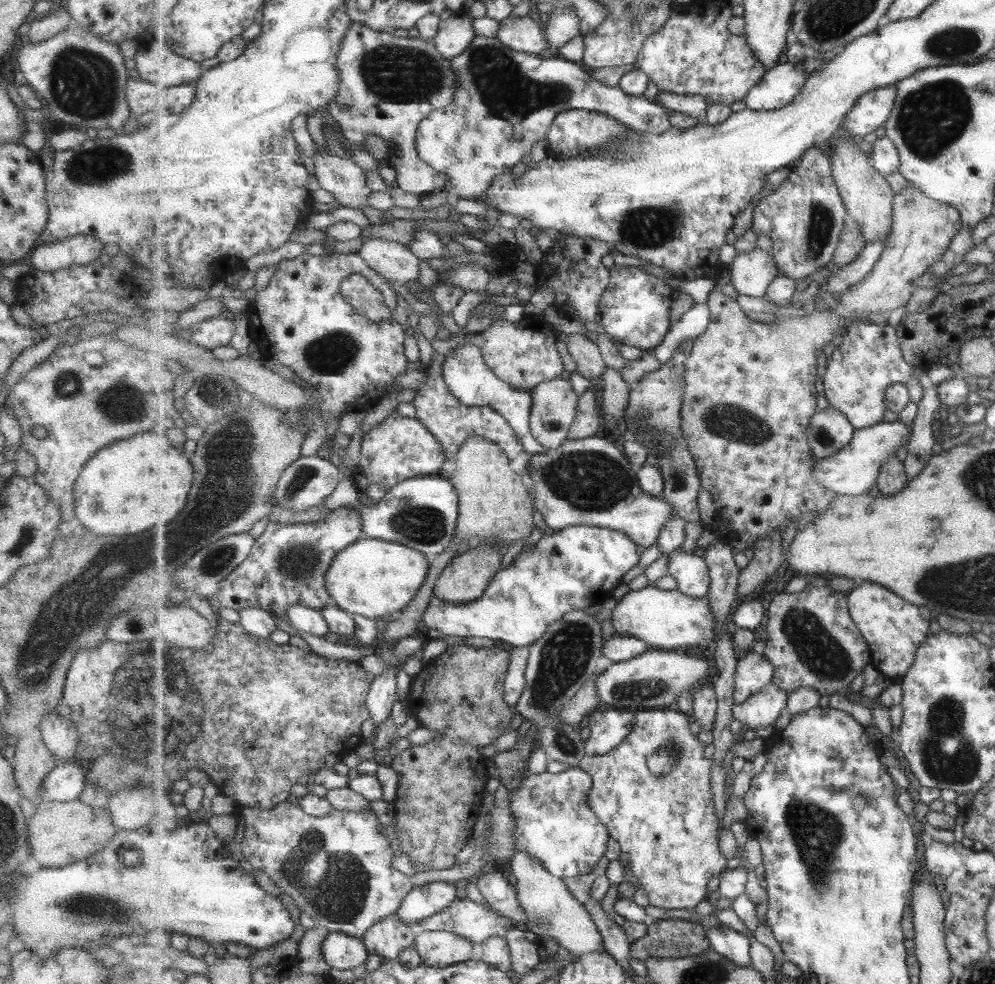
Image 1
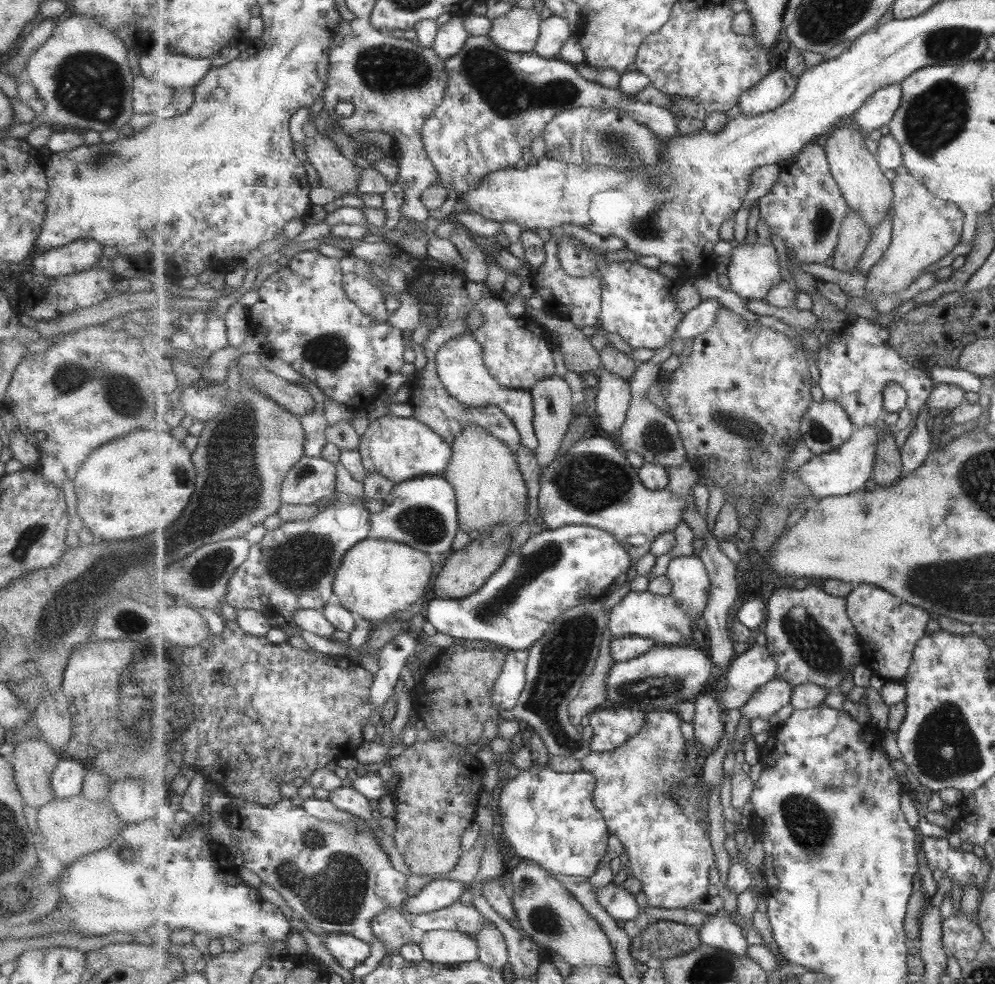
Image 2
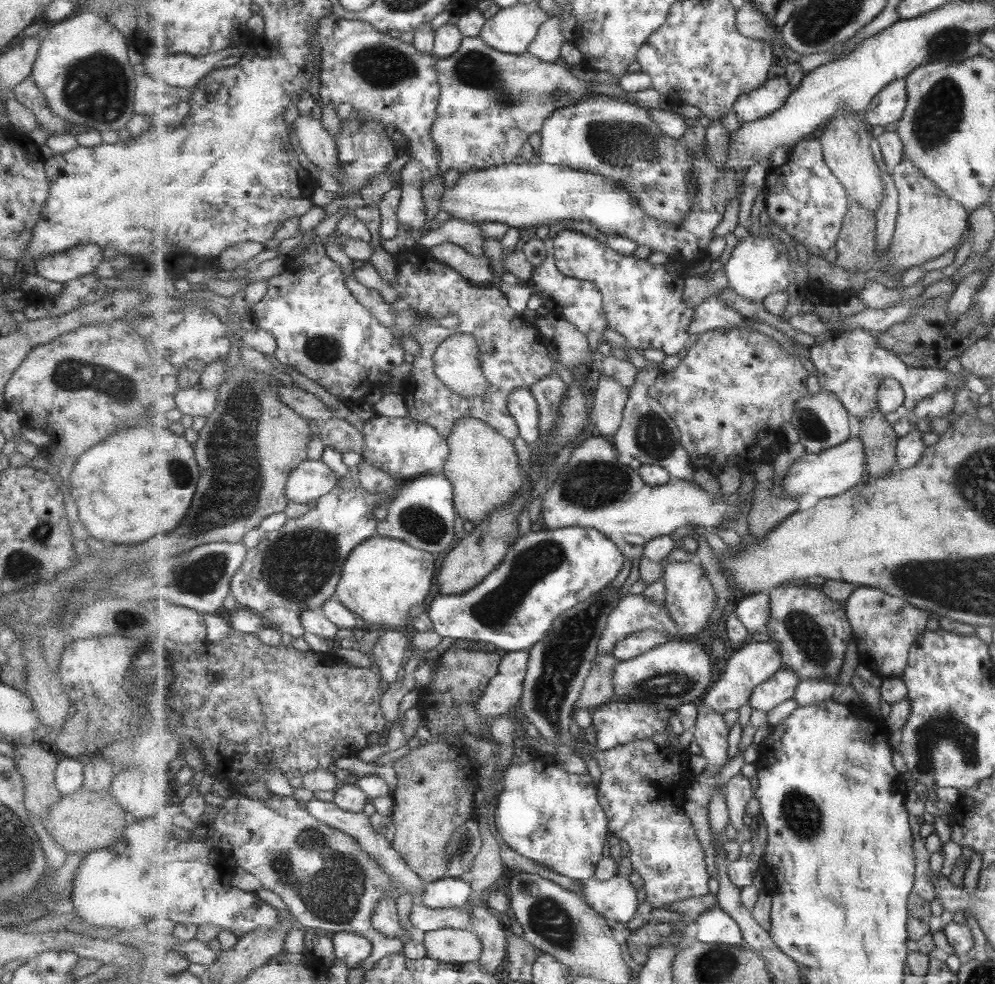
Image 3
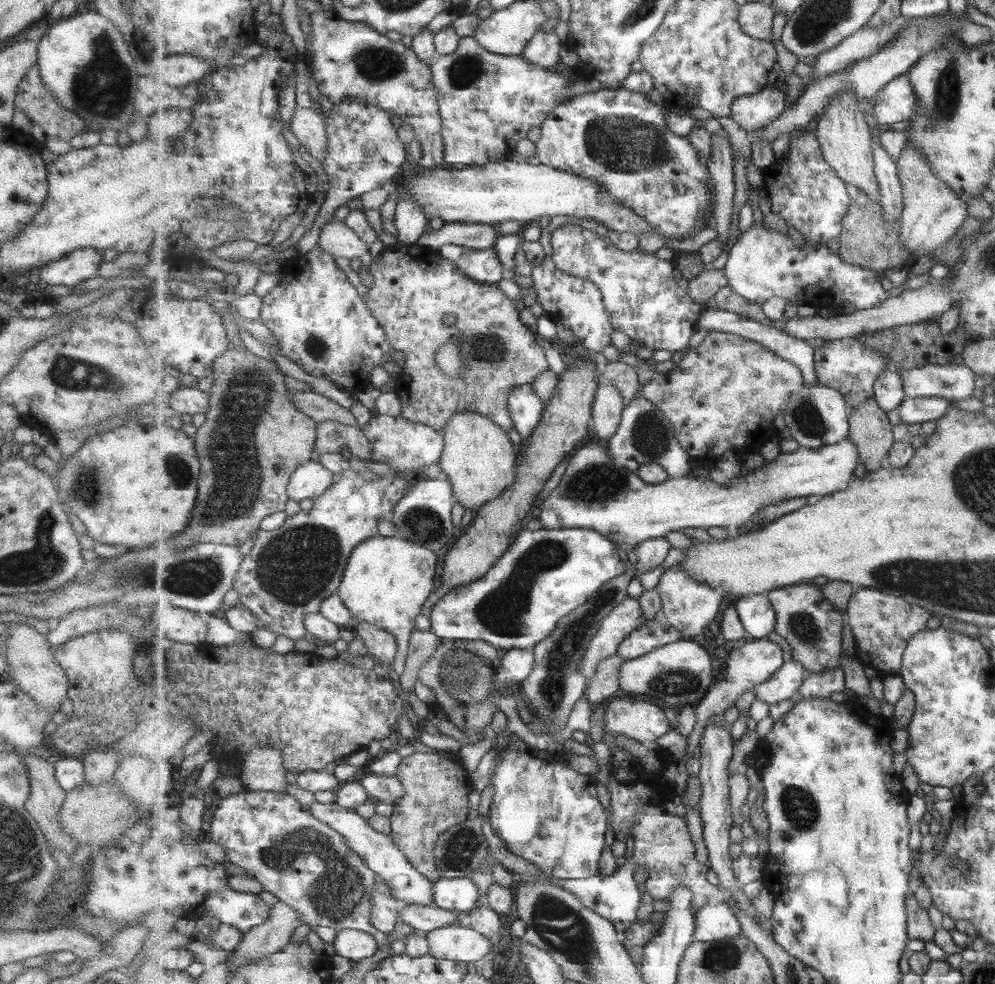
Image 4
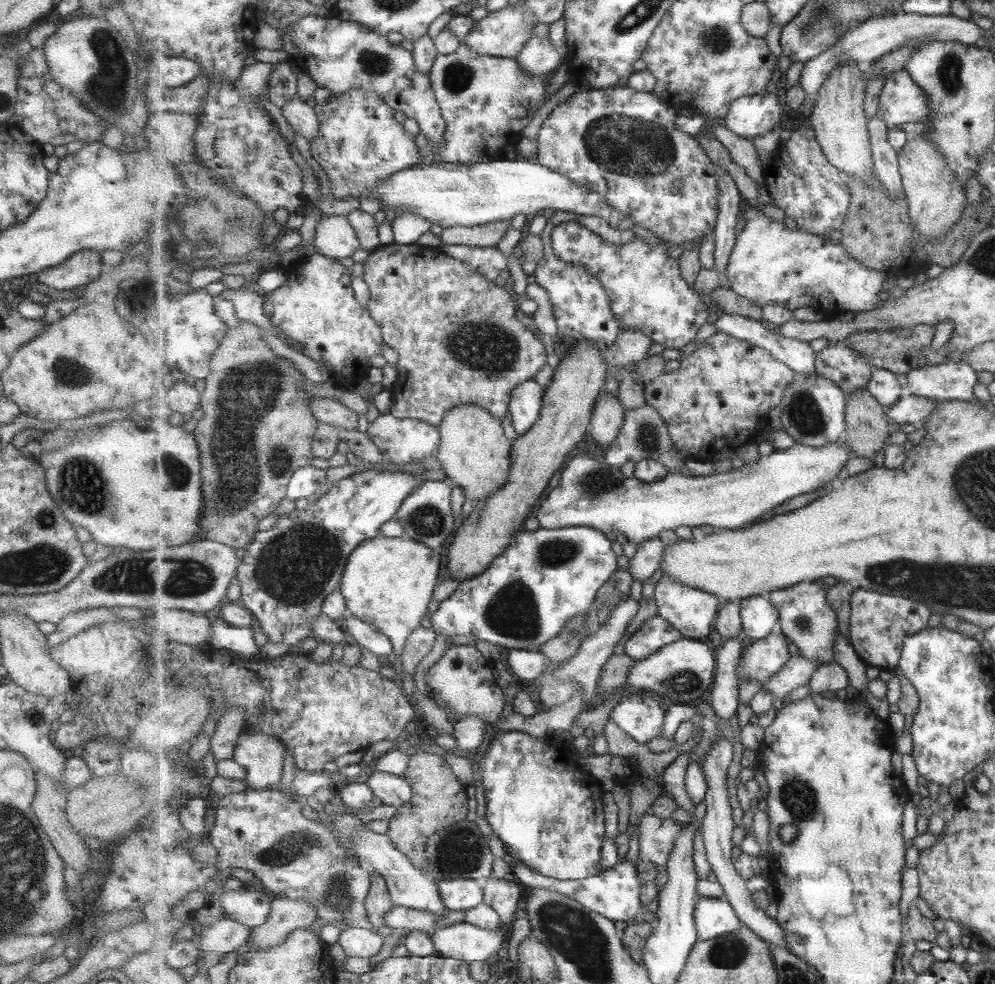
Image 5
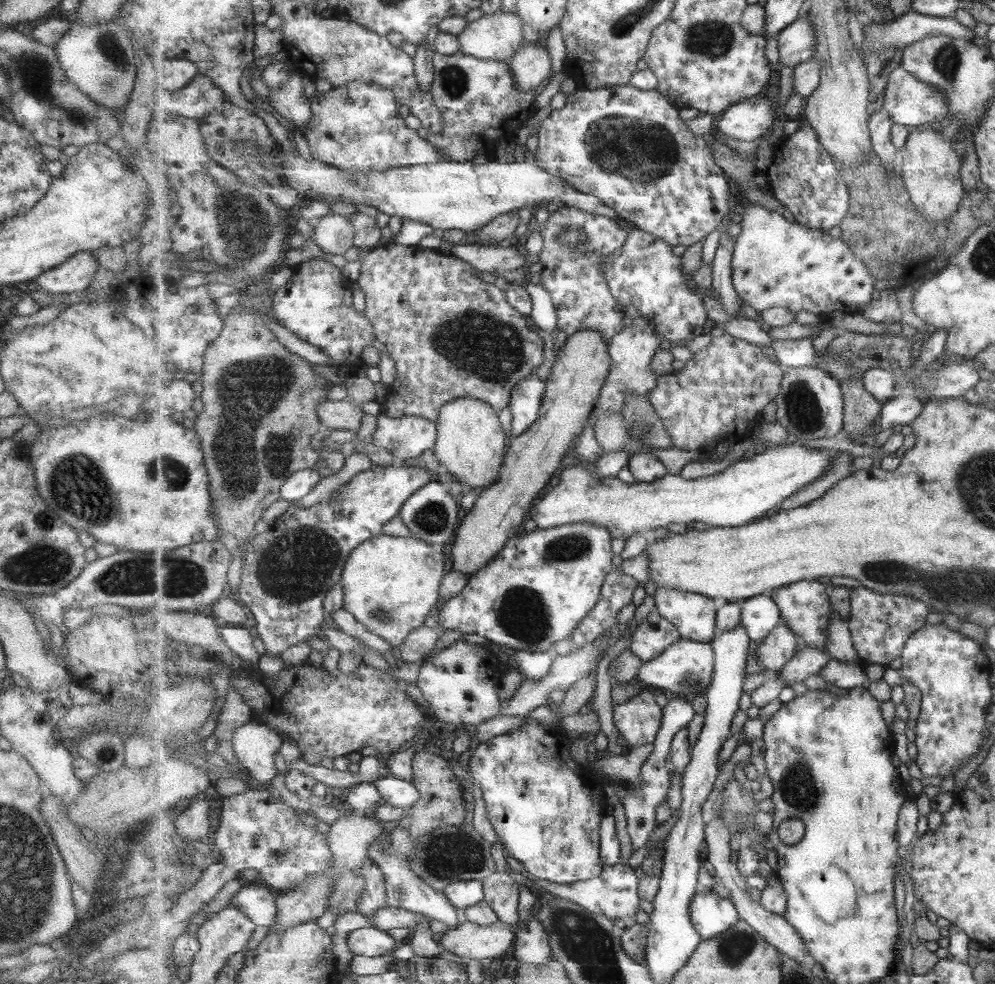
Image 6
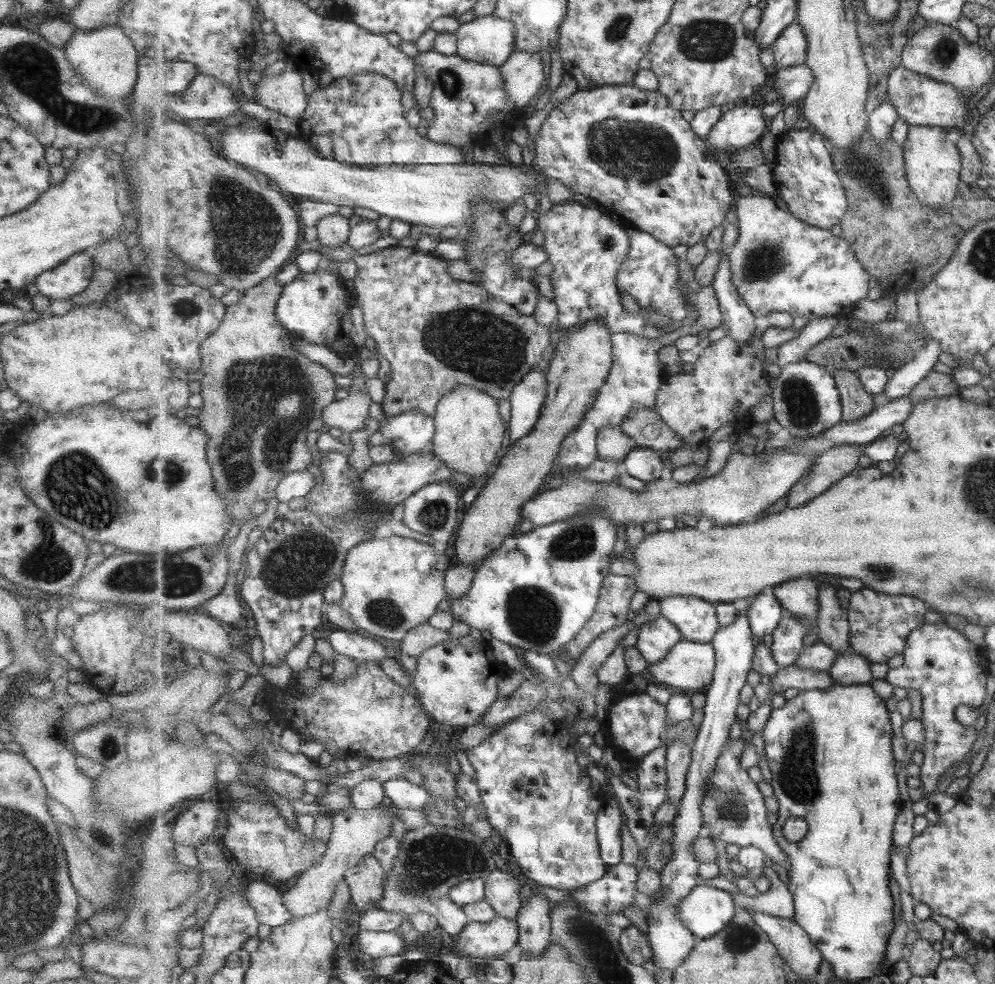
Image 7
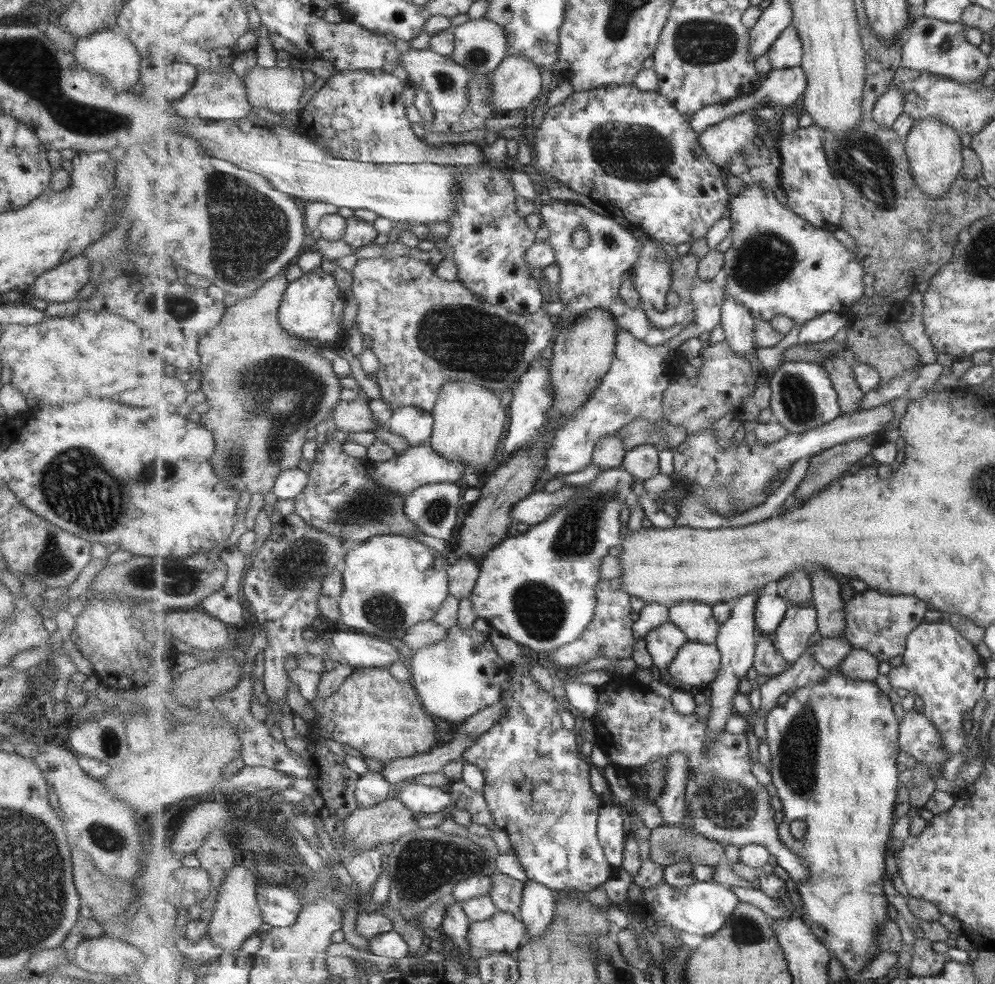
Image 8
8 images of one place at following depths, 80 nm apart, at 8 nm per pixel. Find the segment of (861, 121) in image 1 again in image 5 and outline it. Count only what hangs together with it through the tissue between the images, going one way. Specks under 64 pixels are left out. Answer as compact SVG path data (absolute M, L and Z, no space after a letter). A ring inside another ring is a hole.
M907 69L894 72L887 78L880 102L880 116L890 131L899 124L921 123L931 116L931 105L926 93Z

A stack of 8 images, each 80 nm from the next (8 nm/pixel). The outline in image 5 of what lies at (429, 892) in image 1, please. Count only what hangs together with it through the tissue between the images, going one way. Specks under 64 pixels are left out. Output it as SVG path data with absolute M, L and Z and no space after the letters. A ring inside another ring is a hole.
M469 878L438 882L441 898L446 909L465 912L484 902L483 885L482 881Z

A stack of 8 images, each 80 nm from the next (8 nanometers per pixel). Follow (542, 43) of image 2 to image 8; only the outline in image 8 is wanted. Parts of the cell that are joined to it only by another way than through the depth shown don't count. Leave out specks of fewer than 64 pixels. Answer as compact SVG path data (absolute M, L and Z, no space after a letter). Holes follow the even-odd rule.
M511 55L492 72L492 95L489 104L500 115L526 109L543 90L539 65L530 58Z

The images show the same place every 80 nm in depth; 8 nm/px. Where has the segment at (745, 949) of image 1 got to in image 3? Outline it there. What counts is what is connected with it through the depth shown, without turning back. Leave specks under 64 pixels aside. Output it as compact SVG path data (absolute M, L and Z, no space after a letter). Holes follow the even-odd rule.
M717 904L705 910L696 919L698 924L697 940L705 944L728 944L742 946L745 944L740 924Z

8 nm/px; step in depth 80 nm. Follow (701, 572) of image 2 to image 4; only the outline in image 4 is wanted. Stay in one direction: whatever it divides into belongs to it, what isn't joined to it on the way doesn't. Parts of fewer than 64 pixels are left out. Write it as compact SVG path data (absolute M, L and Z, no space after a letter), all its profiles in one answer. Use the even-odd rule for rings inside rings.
M669 567L657 586L662 599L662 619L667 620L685 637L696 637L707 632L707 628L721 612L721 604L726 594L719 589L707 586L705 581L692 577L683 567Z

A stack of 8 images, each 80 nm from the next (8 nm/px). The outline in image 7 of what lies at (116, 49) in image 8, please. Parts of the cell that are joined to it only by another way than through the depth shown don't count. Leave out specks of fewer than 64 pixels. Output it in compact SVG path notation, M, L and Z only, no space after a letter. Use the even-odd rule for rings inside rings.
M117 24L93 30L75 30L66 42L63 52L82 84L86 84L97 96L107 100L129 98L137 76L138 52Z

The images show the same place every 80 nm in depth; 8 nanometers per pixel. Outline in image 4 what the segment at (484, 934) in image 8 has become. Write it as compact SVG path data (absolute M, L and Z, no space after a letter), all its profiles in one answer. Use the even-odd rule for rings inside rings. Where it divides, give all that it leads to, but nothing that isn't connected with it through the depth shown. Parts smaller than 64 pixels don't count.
M460 924L438 928L426 934L430 953L445 960L477 963L491 952L491 941L481 932Z

